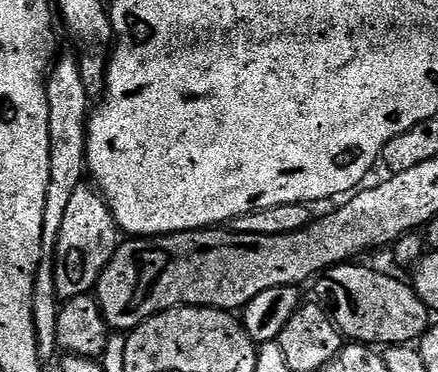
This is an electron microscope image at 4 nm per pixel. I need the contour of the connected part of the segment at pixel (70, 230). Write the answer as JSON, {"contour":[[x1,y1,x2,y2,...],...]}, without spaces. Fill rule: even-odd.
{"contour":[[88,184,76,189,74,196,70,196,69,206,66,207,66,220,62,220,56,245,54,284,58,288,60,299,92,294,121,241,122,231,116,224,112,209,108,207,107,199,99,189]]}

